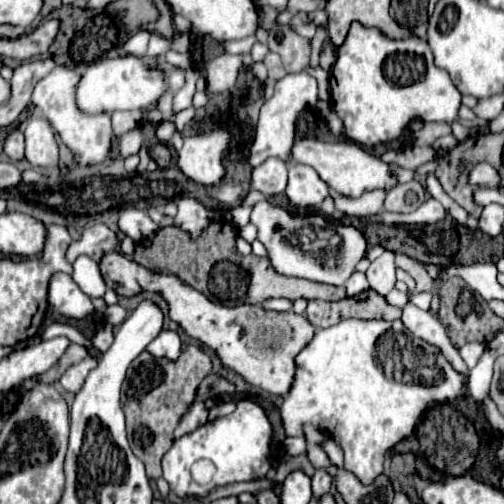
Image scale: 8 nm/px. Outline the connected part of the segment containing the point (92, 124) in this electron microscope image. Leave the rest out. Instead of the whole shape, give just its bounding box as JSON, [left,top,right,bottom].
[32,66,114,166]

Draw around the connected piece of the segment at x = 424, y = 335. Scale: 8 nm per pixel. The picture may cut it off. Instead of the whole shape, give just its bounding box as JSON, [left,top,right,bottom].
[402,304,468,380]

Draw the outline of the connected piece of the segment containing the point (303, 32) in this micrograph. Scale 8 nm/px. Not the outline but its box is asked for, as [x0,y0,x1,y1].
[290,12,316,38]

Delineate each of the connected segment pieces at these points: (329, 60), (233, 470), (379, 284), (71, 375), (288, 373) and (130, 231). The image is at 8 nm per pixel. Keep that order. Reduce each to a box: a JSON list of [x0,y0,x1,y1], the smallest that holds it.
[[320,40,336,72],[162,398,272,500],[366,250,396,296],[60,356,96,394],[100,252,314,396],[118,208,160,242]]

